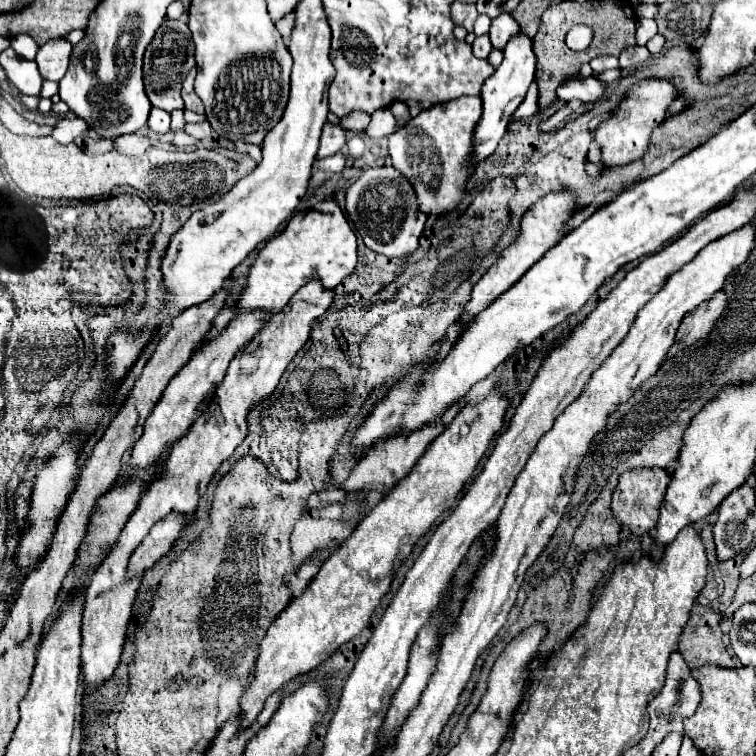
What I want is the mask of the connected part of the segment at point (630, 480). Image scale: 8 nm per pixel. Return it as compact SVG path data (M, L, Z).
M634 468L634 470L626 470L620 476L618 488L612 496L612 512L616 516L616 520L622 526L628 526L632 532L642 534L648 532L650 528L656 526L658 522L658 508L660 502L664 500L664 492L670 484L670 472L664 468Z

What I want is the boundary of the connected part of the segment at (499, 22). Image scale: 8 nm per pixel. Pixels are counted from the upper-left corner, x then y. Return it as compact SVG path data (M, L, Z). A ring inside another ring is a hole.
M504 14L504 16L498 16L496 20L492 20L492 26L490 26L490 40L492 40L492 46L494 48L504 48L504 44L512 38L512 32L518 32L518 22L512 20L510 14Z

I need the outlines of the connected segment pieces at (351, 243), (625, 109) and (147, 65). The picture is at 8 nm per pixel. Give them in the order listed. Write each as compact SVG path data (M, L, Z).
M334 198L318 202L312 210L300 210L292 216L286 230L274 236L260 250L258 260L252 264L248 282L238 296L240 310L264 308L280 312L290 298L310 280L322 280L324 288L336 288L342 278L354 272L356 266L356 234Z
M642 80L640 84L632 86L628 90L628 96L620 102L618 110L614 110L612 118L602 122L600 128L596 130L596 142L600 144L600 168L612 168L612 166L622 166L630 164L638 158L644 156L650 144L650 136L654 128L660 126L660 122L666 116L666 108L672 104L676 98L676 88L670 82L662 80Z
M166 20L144 52L144 86L154 108L162 108L166 112L184 110L184 100L180 96L182 80L194 64L194 44L188 24L184 20Z

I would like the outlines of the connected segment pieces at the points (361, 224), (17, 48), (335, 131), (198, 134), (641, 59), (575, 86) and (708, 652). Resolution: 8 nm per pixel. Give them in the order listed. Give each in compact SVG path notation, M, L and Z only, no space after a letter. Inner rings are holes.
M382 166L366 170L346 192L346 210L364 244L372 252L388 258L404 258L418 250L426 216L416 212L416 196L412 186L404 180L404 176L400 176L400 172L396 172L396 168Z
M19 34L10 39L10 46L16 54L20 54L26 60L34 60L38 52L38 44L27 34Z
M326 124L322 130L322 138L320 138L318 158L326 158L326 156L340 152L344 148L344 144L346 144L346 130L340 126Z
M208 122L199 124L187 123L185 126L185 132L196 139L202 139L211 136L212 128Z
M634 46L634 48L628 48L620 54L620 68L622 70L630 70L630 68L638 68L642 64L646 64L650 60L650 52L648 48L644 46Z
M576 76L568 84L560 86L558 96L564 102L578 100L584 104L594 104L594 102L600 102L602 98L606 98L606 84L594 76L592 78Z
M694 604L692 616L680 636L678 646L680 654L684 656L690 668L704 664L734 668L734 660L722 642L720 620L722 620L720 612Z

